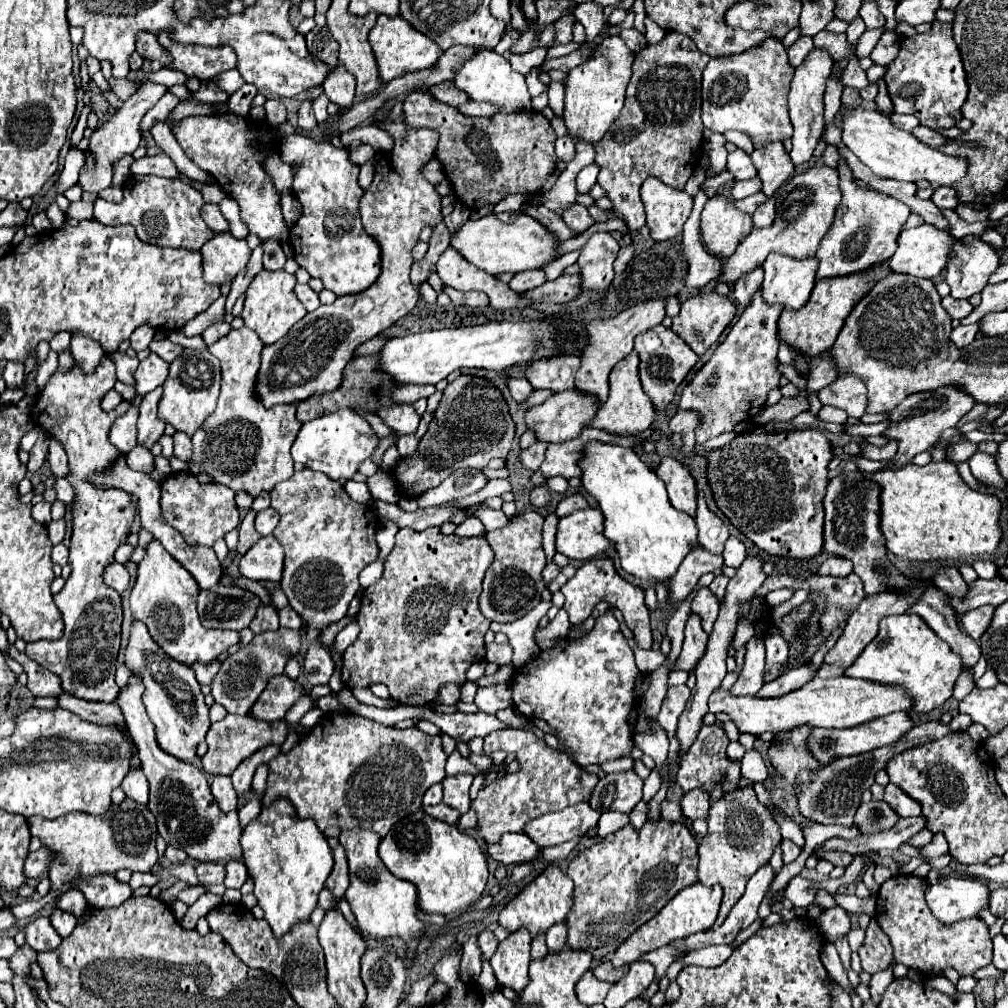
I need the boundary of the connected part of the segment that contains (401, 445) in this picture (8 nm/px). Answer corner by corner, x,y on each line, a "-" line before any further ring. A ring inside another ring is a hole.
407,434
407,436
401,436
399,442
397,442
397,450
401,456
409,456
411,452
415,452
417,448
417,436
415,434

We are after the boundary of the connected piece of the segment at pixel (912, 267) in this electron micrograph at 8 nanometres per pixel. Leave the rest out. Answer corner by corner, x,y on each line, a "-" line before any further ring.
921,224
911,230
903,230
897,238
897,252
889,260
891,272
911,274
917,278
935,278
947,264
953,234

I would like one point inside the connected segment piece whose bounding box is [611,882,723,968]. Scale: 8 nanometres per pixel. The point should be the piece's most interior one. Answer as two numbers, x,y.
695,909

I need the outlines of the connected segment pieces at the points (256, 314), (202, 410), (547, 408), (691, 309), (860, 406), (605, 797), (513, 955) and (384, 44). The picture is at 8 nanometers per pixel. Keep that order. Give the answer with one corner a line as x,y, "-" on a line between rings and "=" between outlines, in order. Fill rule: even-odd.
263,270
253,282
251,286
247,288
245,292
245,308
241,312
241,318
243,318
243,324
247,328
251,328
253,332
257,332
257,336
261,338
261,342
265,346
277,342
279,338
283,338
289,328
299,322
305,314
305,308
299,304
295,292
293,292
293,286
297,284
295,276
293,274
287,274
283,270
279,272
267,272
=
185,348
169,364
169,376
163,384
163,394
159,400
157,416
163,422
171,424
175,430
185,432
187,436
193,436
195,430
203,424
203,420
215,410
215,404
219,398
219,386
221,386
219,360
215,356
211,356
209,350
=
567,390
567,392
551,394
543,404
529,408
525,412
525,424
527,424
527,430
535,432
535,438
539,442
563,442
563,440
571,440
579,436
587,420
595,416
597,408
599,406
595,404
595,400
591,400
591,396
579,396
579,392
575,390
=
715,292
693,294
681,304
681,312
673,318
671,328
701,356
719,340
733,316
735,304
727,296
=
845,372
845,374
839,374
839,378
833,384
819,390
818,398
821,404
845,410
851,418
861,418
867,408
865,394
867,394
867,388
861,382
861,378
851,372
=
633,770
613,772
599,778
591,792
591,808
597,812
623,812
629,814
643,798
643,780
=
527,928
511,932
503,942
499,942
497,952
491,958
495,978
501,986
521,992
529,982
529,946
531,934
=
383,14
377,18
377,24
369,32
369,44
379,66
379,80
383,84
391,82
393,78
405,76
409,72
419,72
435,66
435,62
443,52
435,42
431,42
431,38
423,36
421,32
415,32
415,28
411,28
407,20
403,20
401,16
389,18

